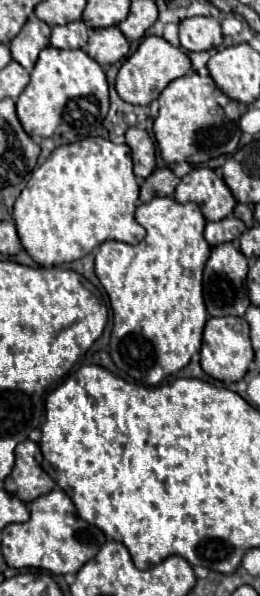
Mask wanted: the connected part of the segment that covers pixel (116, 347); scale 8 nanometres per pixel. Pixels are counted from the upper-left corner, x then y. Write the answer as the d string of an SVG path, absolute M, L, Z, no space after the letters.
M155 196L151 202L137 206L135 218L147 230L147 236L135 246L113 240L103 242L95 256L95 274L109 294L109 302L113 308L113 332L109 348L115 366L131 378L147 386L155 386L163 378L187 366L191 356L201 348L203 326L207 322L202 278L211 246L203 238L207 220L201 214L201 208L193 202L181 204L175 198Z

